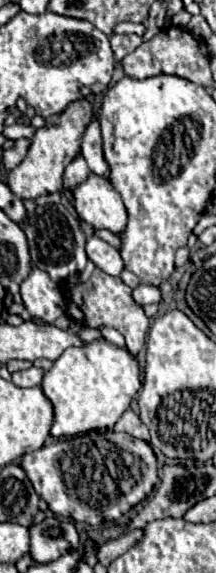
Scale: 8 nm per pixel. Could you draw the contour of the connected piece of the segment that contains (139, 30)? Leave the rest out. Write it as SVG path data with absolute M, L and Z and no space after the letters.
M123 22L119 26L115 26L117 34L143 34L145 32L145 24L133 24L133 22Z

